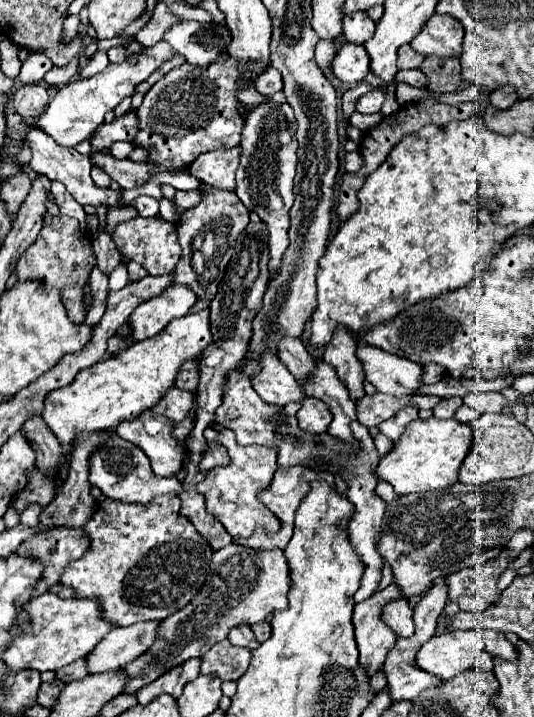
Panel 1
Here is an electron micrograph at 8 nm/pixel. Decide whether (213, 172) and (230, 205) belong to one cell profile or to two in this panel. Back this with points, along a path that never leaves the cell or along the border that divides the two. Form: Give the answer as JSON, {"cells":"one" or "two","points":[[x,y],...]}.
{"cells":"two","points":[[201,183],[211,185],[211,187],[215,187],[216,189],[223,189],[226,191],[235,192]]}

